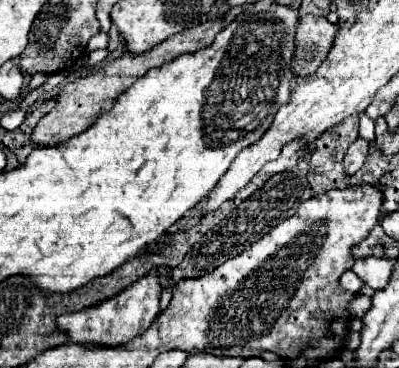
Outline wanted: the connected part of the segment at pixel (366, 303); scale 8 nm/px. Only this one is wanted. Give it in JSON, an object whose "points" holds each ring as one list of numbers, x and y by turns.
{"points":[[356,295,356,299,350,303,350,315,362,319,364,313,372,307,372,299,366,295]]}

